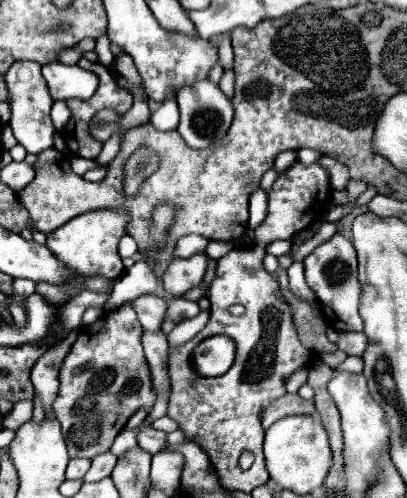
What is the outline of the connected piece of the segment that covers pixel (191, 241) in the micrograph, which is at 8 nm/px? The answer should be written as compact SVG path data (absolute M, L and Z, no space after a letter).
M184 235L176 241L174 255L176 257L190 257L194 253L206 251L206 245L208 245L208 239L202 235Z

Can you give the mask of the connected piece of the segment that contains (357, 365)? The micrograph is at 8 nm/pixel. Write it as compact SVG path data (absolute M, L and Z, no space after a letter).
M346 357L346 361L338 367L338 371L350 371L350 373L360 373L362 371L362 357Z

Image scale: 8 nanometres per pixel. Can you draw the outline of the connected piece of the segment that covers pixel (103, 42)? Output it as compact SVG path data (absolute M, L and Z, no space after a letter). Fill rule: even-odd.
M104 33L102 37L96 39L96 54L98 56L98 61L102 65L112 67L112 64L114 63L114 55L112 55L112 51L110 51L110 39L108 39L106 33Z

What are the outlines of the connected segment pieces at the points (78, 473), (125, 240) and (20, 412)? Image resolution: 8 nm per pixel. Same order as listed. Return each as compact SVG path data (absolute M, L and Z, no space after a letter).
M70 459L66 467L66 479L82 479L90 469L90 459Z
M124 235L124 237L122 237L122 241L120 241L120 247L118 247L118 253L120 253L120 257L122 257L122 259L126 259L126 257L132 257L136 251L138 251L138 245L136 245L136 241L134 241L130 235Z
M23 400L15 403L11 412L3 419L3 427L16 431L20 425L32 418L33 402Z

